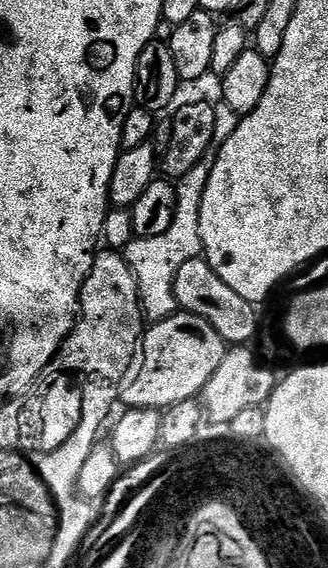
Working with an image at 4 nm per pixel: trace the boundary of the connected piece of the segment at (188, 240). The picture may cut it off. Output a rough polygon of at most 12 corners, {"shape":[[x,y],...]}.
{"shape":[[223,103],[203,159],[176,178],[175,219],[123,256],[150,322],[178,312],[179,267],[201,257],[211,167],[239,118]]}

